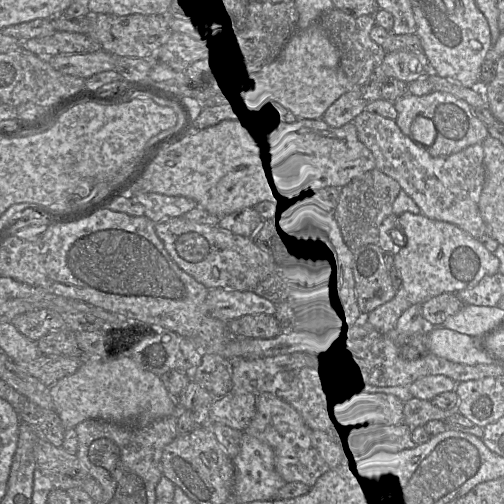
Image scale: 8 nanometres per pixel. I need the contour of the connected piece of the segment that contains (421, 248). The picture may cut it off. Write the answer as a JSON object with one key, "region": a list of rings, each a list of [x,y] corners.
{"region":[[[404,212],[397,216],[397,223],[403,233],[401,239],[405,240],[405,243],[401,247],[396,247],[393,252],[393,263],[401,277],[401,285],[390,301],[366,312],[358,313],[361,315],[360,320],[370,327],[371,331],[369,332],[386,334],[395,328],[398,318],[410,306],[422,304],[427,299],[442,293],[457,293],[472,288],[485,276],[493,275],[499,271],[499,259],[488,251],[478,239],[452,223],[430,219],[421,213],[412,214],[410,212]]]}

